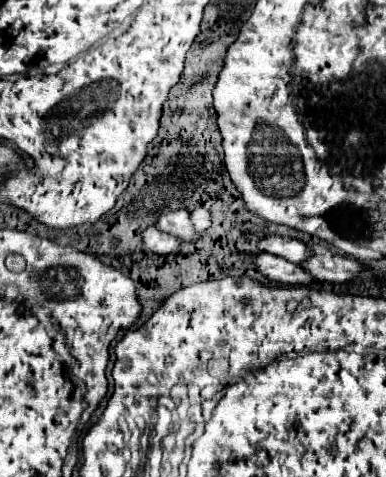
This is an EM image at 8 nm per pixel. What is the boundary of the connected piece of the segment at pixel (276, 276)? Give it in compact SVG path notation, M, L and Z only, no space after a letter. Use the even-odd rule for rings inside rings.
M258 252L254 266L262 276L266 276L268 280L274 280L274 282L296 284L296 286L298 284L316 284L316 280L310 278L310 274L306 274L298 264L278 258L278 256L272 256L272 254Z

